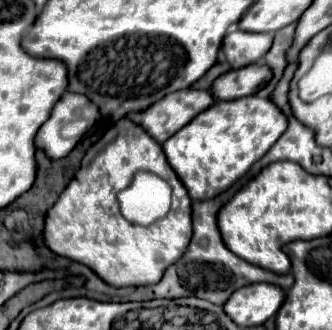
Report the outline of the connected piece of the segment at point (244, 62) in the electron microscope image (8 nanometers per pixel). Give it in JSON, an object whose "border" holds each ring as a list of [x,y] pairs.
{"border":[[[233,30],[225,36],[221,52],[227,56],[231,68],[243,68],[259,62],[271,48],[275,34],[253,34],[245,30]]]}

